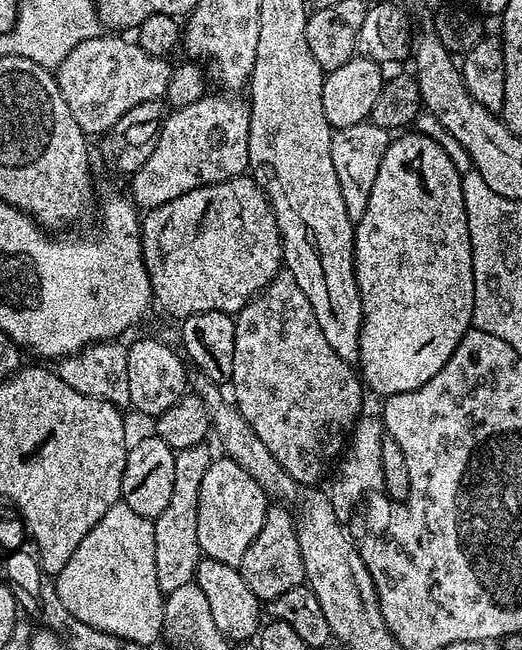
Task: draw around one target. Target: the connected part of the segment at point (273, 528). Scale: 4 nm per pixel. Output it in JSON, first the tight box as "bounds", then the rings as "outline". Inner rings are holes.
{"bounds":[239,507,305,602],"outline":[[[269,507],[266,522],[262,522],[258,538],[250,542],[250,550],[246,550],[246,558],[242,558],[239,570],[242,578],[246,578],[246,586],[250,586],[262,602],[271,602],[278,598],[278,594],[286,594],[286,590],[299,588],[305,583],[304,559],[298,546],[296,521],[287,507]]]}

